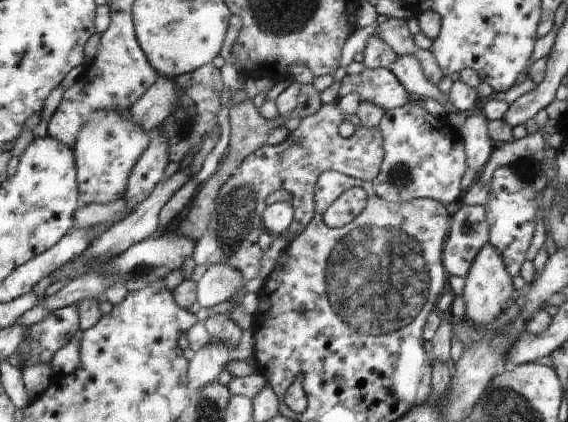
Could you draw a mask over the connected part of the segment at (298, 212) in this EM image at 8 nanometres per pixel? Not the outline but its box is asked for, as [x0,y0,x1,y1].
[194,100,385,283]

